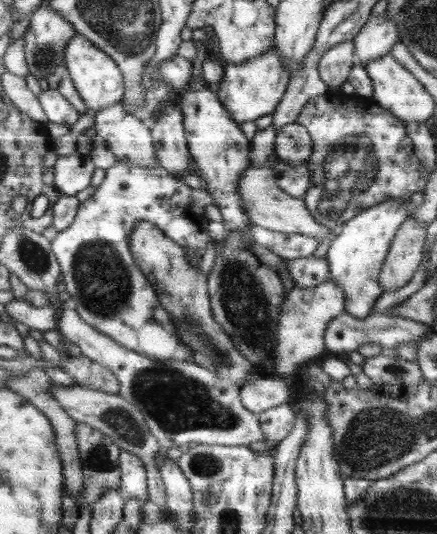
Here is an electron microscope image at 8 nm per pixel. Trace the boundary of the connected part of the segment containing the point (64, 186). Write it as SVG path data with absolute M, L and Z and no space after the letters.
M73 152L59 156L54 169L54 186L63 194L75 196L91 185L91 177L96 166L88 155Z

